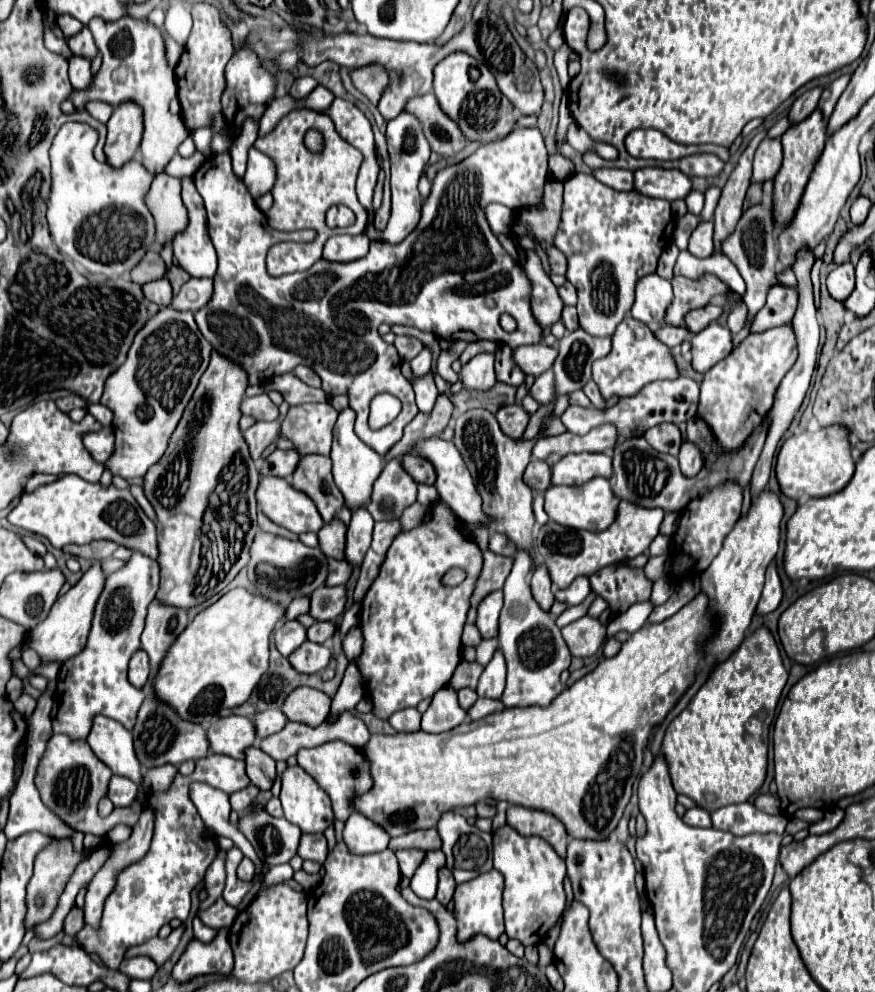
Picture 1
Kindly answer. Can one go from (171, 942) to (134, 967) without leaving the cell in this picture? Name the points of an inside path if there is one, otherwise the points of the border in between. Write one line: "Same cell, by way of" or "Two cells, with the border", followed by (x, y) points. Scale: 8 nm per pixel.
Two cells, with the border (125, 958), (133, 958), (134, 956), (139, 955), (148, 955), (152, 960), (154, 960), (154, 962), (159, 967)

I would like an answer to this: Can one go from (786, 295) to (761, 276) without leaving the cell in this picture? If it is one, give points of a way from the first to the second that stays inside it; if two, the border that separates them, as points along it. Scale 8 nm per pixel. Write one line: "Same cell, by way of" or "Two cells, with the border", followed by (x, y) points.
Two cells, with the border (751, 332), (756, 314), (766, 305), (770, 288), (779, 284)

